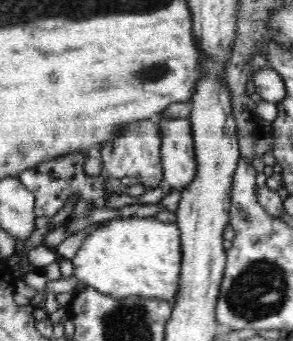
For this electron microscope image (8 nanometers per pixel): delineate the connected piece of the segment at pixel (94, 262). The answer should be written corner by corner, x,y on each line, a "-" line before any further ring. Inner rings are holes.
114,219
106,227
94,229
82,243
82,247
71,259
74,274
80,284
86,287
96,288
98,292
106,293
116,300
124,297
157,297
164,301
170,301
174,305
176,293
179,291
179,273
182,265
182,248
179,227
174,223
162,222
154,219

